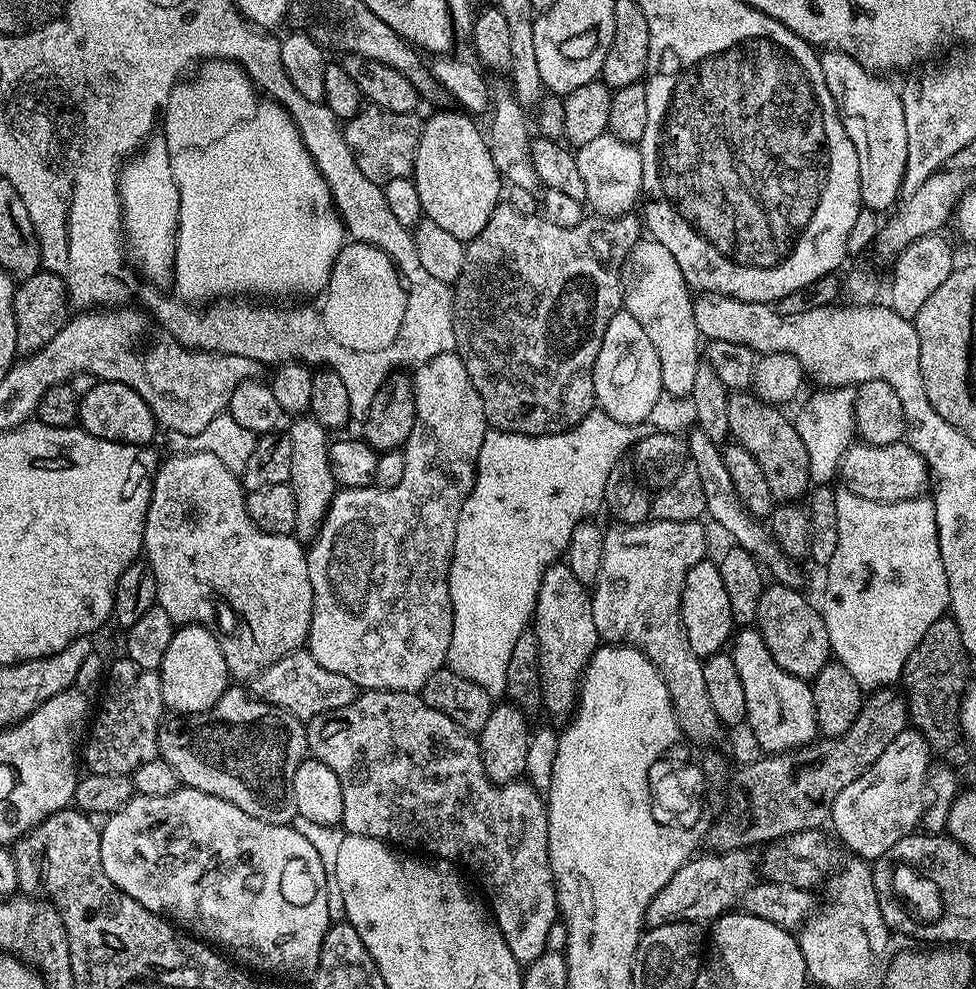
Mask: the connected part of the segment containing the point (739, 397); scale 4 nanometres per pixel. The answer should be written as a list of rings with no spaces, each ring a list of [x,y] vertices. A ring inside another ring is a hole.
[[[748,390],[733,391],[729,395],[726,411],[730,417],[731,439],[750,450],[750,454],[754,454],[758,467],[762,474],[766,474],[766,482],[776,495],[777,501],[799,501],[796,499],[810,488],[810,458],[806,455],[802,438],[798,438],[795,423],[789,417],[787,420],[777,405],[767,404]]]

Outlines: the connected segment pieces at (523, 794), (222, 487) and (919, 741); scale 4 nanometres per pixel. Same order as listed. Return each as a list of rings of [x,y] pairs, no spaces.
[[[364,690],[357,695],[350,706],[342,706],[338,710],[330,710],[312,717],[307,721],[308,750],[315,759],[321,760],[334,774],[338,774],[338,782],[342,782],[342,818],[340,824],[349,836],[369,836],[375,840],[382,840],[392,846],[399,846],[404,850],[425,848],[427,855],[441,856],[444,860],[457,860],[461,869],[469,868],[480,879],[484,892],[488,895],[487,907],[492,919],[500,928],[500,933],[506,938],[506,946],[510,946],[510,954],[521,966],[527,966],[546,951],[544,943],[552,932],[552,927],[558,924],[558,905],[556,903],[556,883],[552,877],[550,854],[548,853],[548,810],[546,800],[527,782],[513,782],[511,784],[494,784],[484,769],[480,757],[480,742],[473,733],[462,730],[446,714],[434,710],[424,700],[423,695],[414,692],[386,692],[383,690]]]
[[[172,454],[165,464],[163,461],[157,467],[152,477],[142,552],[154,574],[156,603],[170,614],[173,625],[197,622],[211,625],[216,616],[216,595],[232,607],[240,629],[236,636],[221,635],[219,641],[229,673],[240,679],[237,681],[251,681],[274,662],[305,647],[312,621],[312,587],[305,545],[292,534],[279,536],[260,531],[246,510],[241,477],[226,470],[225,464],[214,458],[214,454]]]
[[[909,726],[882,750],[882,754],[838,798],[830,817],[831,827],[836,827],[840,840],[861,860],[874,862],[894,842],[917,831],[924,815],[924,779],[928,773],[930,749],[926,738]]]

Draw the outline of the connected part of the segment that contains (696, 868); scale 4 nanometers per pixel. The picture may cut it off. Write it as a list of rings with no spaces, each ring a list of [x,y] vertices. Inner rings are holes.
[[[744,850],[725,852],[723,854],[707,854],[697,860],[689,859],[654,894],[650,906],[644,915],[648,928],[656,928],[665,923],[666,918],[690,920],[693,922],[715,922],[739,901],[740,895],[754,883],[754,860]],[[753,872],[753,876],[752,876]]]

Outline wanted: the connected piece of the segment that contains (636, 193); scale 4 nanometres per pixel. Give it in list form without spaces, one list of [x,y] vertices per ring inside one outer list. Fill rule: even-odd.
[[[603,134],[594,138],[594,142],[586,142],[575,149],[578,171],[582,173],[582,182],[586,182],[586,204],[593,213],[604,218],[620,217],[633,211],[632,207],[641,199],[644,191],[642,182],[642,154],[635,144],[622,142],[616,136]]]

